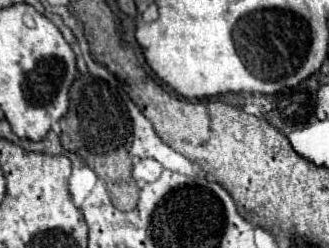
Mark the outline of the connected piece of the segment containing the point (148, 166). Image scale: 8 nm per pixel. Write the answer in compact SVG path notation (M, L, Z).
M130 155L130 161L132 161L132 179L134 179L136 187L138 187L139 201L142 187L146 183L154 183L160 177L160 173L164 173L166 170L164 165L160 165L158 161L154 161L152 158L132 157Z

